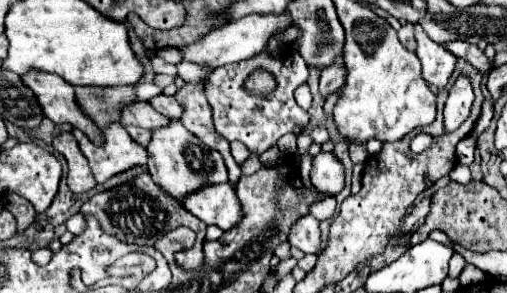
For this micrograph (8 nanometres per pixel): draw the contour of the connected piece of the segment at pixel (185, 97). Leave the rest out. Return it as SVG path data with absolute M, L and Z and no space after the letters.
M185 84L185 88L181 88L175 94L177 102L185 108L185 114L181 118L183 126L193 132L203 144L207 144L213 150L219 150L219 154L225 160L225 166L229 170L229 182L237 182L241 176L241 168L237 166L237 162L233 160L231 152L229 152L229 142L225 138L221 138L217 134L217 130L213 128L213 114L209 108L209 102L205 100L205 92L201 86L193 86L193 84Z

